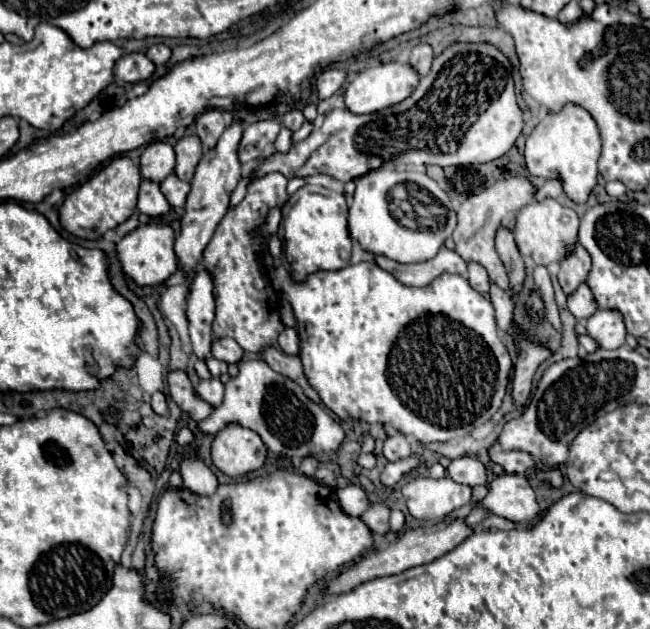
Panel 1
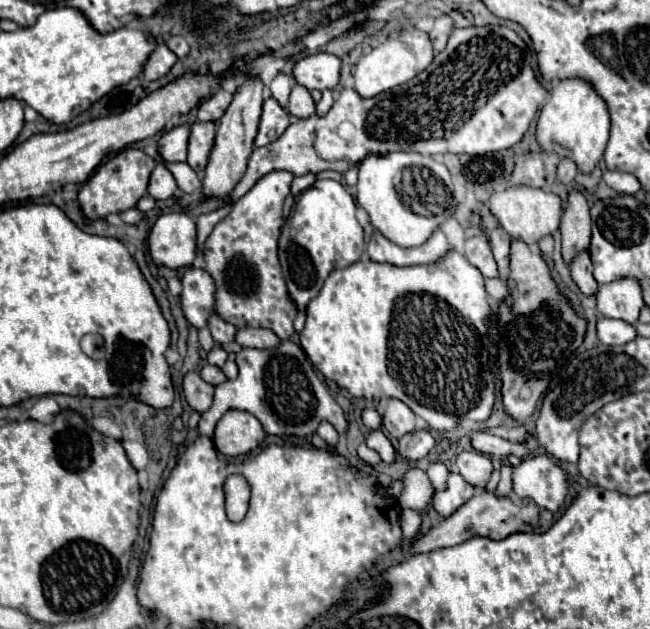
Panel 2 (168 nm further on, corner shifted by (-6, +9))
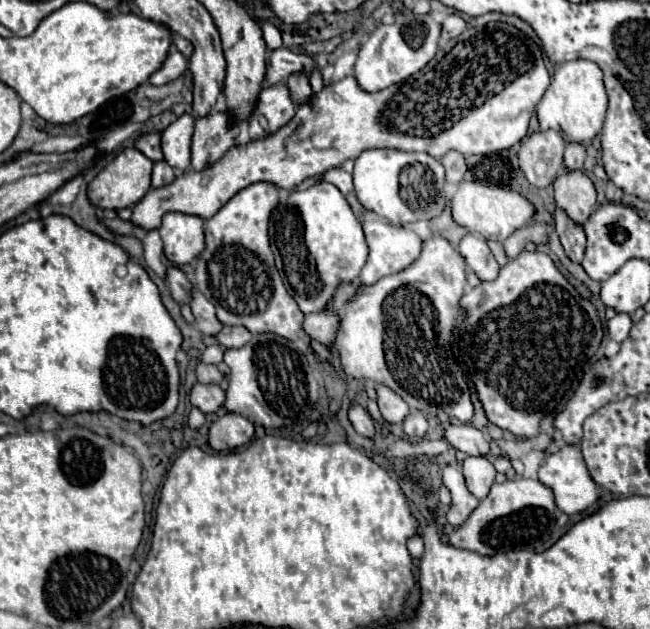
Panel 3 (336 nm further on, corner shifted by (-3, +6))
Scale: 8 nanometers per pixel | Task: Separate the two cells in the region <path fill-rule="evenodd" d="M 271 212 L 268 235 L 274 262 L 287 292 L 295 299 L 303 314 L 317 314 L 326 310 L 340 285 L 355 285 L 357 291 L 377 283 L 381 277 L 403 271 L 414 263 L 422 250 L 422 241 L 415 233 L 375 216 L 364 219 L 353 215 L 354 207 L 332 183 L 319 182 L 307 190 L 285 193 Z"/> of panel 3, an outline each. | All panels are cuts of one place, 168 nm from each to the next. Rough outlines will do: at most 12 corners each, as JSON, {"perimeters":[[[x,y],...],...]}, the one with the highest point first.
{"perimeters":[[[332,183],[285,193],[268,235],[303,314],[355,285],[368,245]],[[361,217],[369,254],[357,291],[403,271],[422,250],[415,233]]]}

